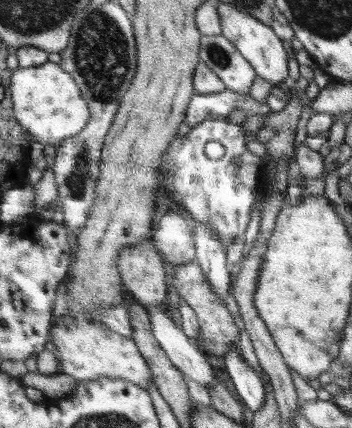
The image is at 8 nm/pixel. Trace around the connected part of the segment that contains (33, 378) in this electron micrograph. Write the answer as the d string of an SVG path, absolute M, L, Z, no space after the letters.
M27 371L23 378L19 380L22 386L41 390L48 397L66 397L74 394L76 388L78 388L78 381L62 372L59 372L57 375L44 375Z

